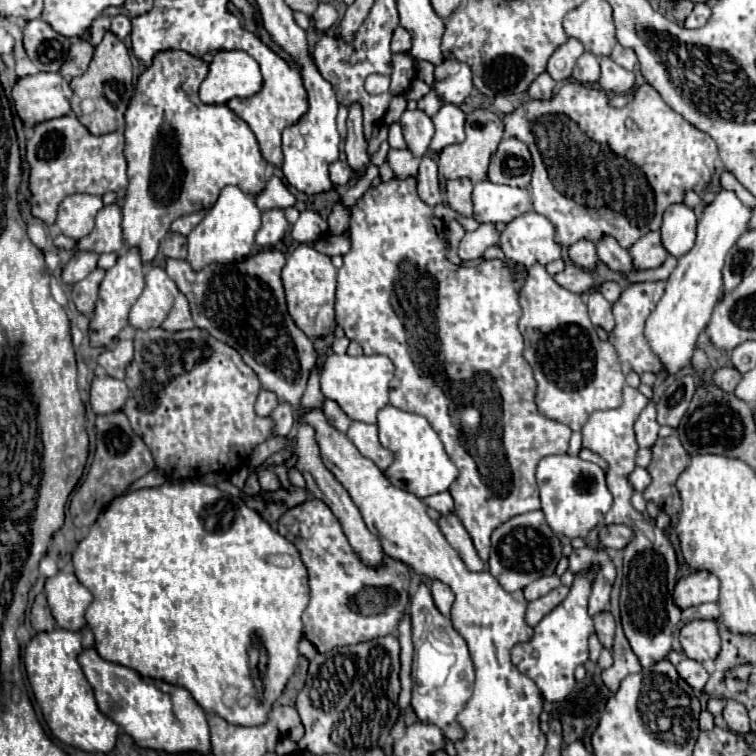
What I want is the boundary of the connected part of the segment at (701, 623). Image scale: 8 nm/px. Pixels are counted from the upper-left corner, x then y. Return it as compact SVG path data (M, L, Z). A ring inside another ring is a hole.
M691 620L679 632L683 652L697 662L715 660L721 650L721 638L715 620Z

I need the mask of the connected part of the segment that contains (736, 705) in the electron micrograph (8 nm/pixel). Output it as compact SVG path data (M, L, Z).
M725 700L723 720L729 726L729 730L733 730L737 734L747 734L749 732L749 716L747 716L747 710L737 700Z

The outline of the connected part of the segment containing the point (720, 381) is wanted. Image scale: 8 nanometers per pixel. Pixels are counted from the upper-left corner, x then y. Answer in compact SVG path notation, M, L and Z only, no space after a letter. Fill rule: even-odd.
M733 366L731 368L719 368L713 374L713 384L725 392L733 392L735 386L739 384L739 380L741 380L741 372L737 372Z

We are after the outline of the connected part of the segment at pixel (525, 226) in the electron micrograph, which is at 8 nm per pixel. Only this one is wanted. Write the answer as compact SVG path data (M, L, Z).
M527 212L515 220L511 220L505 230L501 232L501 242L499 242L501 250L505 252L505 256L509 260L513 260L515 264L521 264L525 268L533 266L533 264L549 264L557 258L561 258L561 246L553 240L553 226L547 218L543 218L537 212Z

